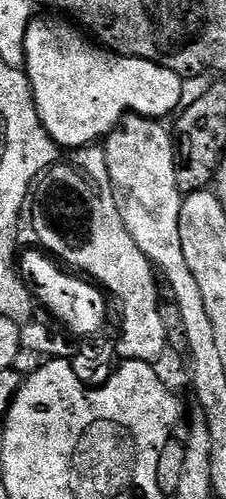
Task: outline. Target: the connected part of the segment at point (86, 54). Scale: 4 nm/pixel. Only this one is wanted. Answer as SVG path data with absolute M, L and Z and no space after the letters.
M35 16L28 24L24 40L25 73L31 81L31 95L41 124L59 147L82 150L84 146L98 143L106 139L128 114L163 120L166 119L166 114L174 115L178 111L184 81L180 74L169 72L169 68L161 68L149 60L137 60L114 54L111 50L96 44L70 21L59 16L51 17L55 18Z

